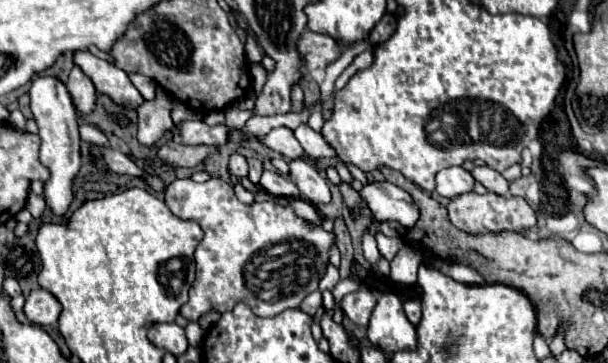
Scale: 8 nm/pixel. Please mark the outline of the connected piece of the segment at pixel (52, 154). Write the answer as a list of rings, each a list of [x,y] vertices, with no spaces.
[[[41,75],[41,77],[33,79],[29,95],[31,95],[31,111],[33,111],[33,117],[39,125],[41,163],[51,171],[51,177],[45,183],[43,197],[45,197],[45,203],[53,209],[53,213],[63,215],[73,199],[71,183],[73,183],[73,179],[83,163],[81,155],[79,155],[81,137],[77,131],[77,113],[75,113],[75,107],[71,103],[71,97],[67,93],[67,87],[59,77]]]

